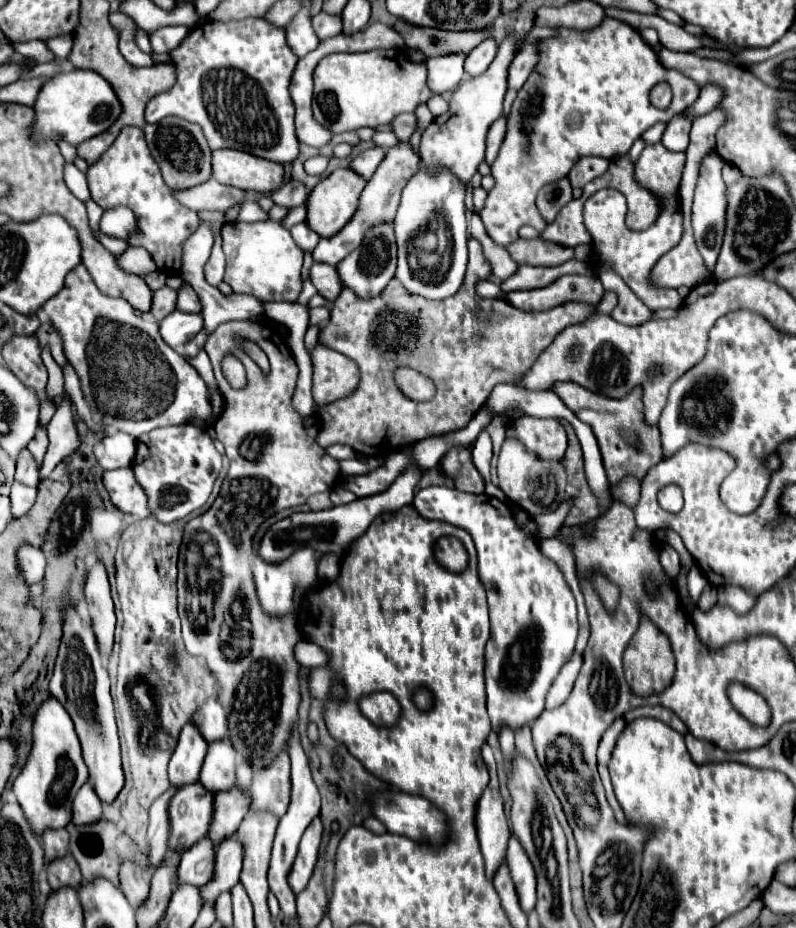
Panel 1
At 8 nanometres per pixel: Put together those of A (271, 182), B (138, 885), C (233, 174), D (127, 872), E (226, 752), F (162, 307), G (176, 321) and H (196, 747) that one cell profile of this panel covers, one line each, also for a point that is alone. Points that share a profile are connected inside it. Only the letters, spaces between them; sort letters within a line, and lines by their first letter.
A C
B D
E
F
G
H

